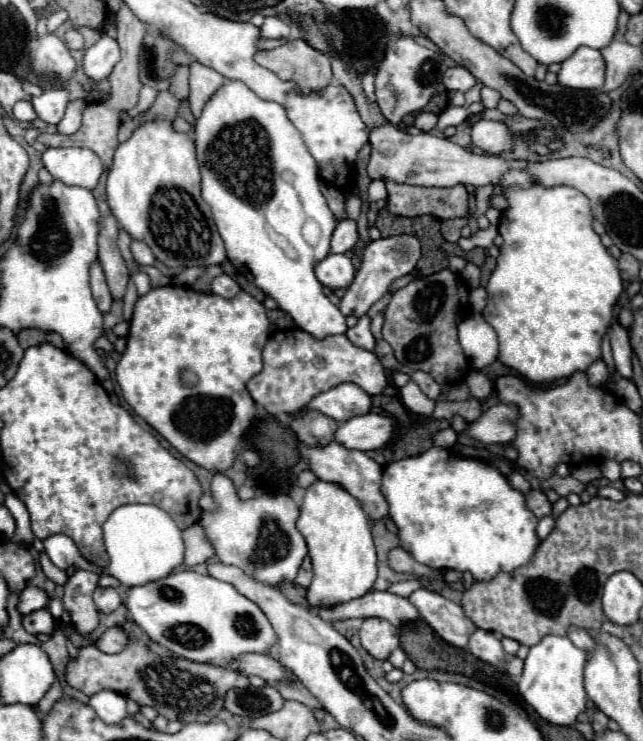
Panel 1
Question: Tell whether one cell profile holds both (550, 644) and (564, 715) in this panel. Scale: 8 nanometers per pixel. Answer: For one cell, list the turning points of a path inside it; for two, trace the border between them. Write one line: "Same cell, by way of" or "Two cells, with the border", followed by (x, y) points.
Same cell, by way of (557, 651), (559, 673), (567, 693)

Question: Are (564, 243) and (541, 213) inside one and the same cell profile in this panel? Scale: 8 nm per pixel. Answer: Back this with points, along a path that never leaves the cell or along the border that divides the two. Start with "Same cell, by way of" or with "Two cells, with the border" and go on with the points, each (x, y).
Same cell, by way of (548, 230)

